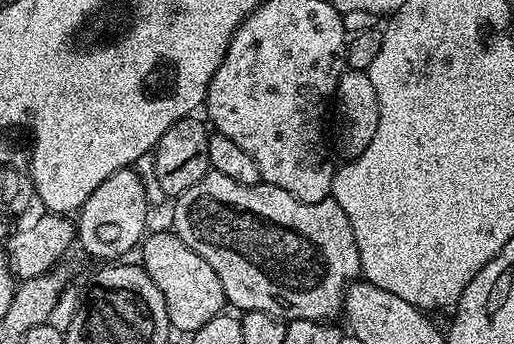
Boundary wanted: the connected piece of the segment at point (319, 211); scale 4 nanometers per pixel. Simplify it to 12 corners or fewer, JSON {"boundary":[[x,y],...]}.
{"boundary":[[210,170],[171,231],[225,301],[331,321],[361,275],[346,210]]}

